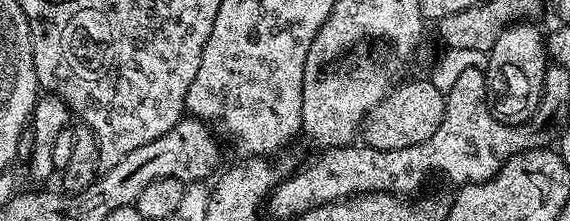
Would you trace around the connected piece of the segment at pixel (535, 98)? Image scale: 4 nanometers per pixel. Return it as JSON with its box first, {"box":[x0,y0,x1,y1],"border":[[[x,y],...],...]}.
{"box":[484,22,547,124],"border":[[[514,22],[497,36],[495,46],[487,54],[484,66],[485,94],[489,98],[489,108],[496,120],[504,124],[524,124],[536,113],[541,104],[541,93],[545,91],[545,69],[547,67],[547,44],[543,32],[533,22]]]}

